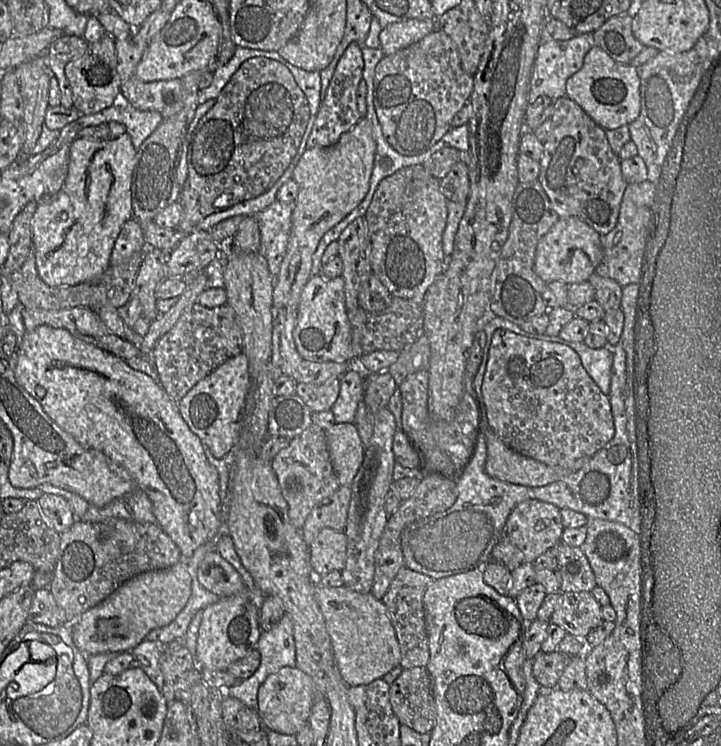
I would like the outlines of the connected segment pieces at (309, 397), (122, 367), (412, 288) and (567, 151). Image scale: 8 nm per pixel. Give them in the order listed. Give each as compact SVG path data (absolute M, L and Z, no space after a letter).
M338 379L329 380L323 384L298 382L295 386L295 393L312 412L330 410L338 398L339 392Z
M41 325L32 330L25 331L15 352L15 358L14 375L16 381L40 402L47 415L64 431L72 435L80 445L102 452L112 463L124 468L129 473L137 489L144 492L151 501L152 511L156 518L156 525L177 545L181 553L181 559L190 558L199 546L215 538L222 523L222 503L219 493L218 472L208 462L201 439L190 430L180 415L177 401L167 394L158 381L153 380L141 371L134 370L125 360L73 336L66 329L53 328L47 325Z
M422 164L403 168L379 183L364 218L371 241L371 272L392 297L423 302L429 286L444 271L442 234L447 221L447 201L440 191L440 180L432 176Z
M567 96L555 100L550 120L553 129L544 142L537 180L560 219L578 218L600 235L606 235L617 224L622 198L629 185L622 175L619 153L613 152L606 130Z

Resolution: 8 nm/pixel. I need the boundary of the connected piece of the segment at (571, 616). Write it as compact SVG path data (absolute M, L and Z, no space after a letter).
M591 591L561 593L549 622L562 627L567 634L585 638L603 622L601 609Z

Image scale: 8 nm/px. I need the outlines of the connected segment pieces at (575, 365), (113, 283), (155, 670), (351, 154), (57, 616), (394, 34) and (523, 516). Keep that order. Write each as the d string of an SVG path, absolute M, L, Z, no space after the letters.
M503 329L495 331L487 351L481 396L487 423L495 434L519 454L549 466L568 467L583 457L591 457L615 433L608 395L589 376L578 354L562 343L529 338Z
M31 249L20 268L11 277L17 292L18 302L23 308L60 310L72 307L88 307L99 311L104 307L119 308L130 299L134 280L142 262L144 252L137 253L119 265L110 265L101 277L92 282L76 285L52 287L48 286L38 275L34 252Z
M146 639L129 651L134 656L131 667L140 668L160 691L165 685L164 676L159 667L160 659L166 652L166 644Z
M363 118L351 130L344 133L336 144L306 149L297 162L291 177L298 185L298 194L293 202L291 230L279 272L274 277L273 308L277 313L279 310L297 310L302 290L313 275L313 255L320 240L362 202L370 189L376 151L373 123Z
M49 589L35 590L28 614L28 621L49 627L58 627L66 624L64 612Z
M408 19L389 24L379 34L385 56L404 49L436 30L435 19Z
M536 499L519 503L508 516L504 536L510 538L524 556L524 561L533 563L540 555L552 549L559 541L564 530L560 508L554 504Z

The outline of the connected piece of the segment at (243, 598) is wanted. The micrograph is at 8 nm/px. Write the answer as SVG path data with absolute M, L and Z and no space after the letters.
M253 594L221 598L217 603L206 607L202 613L194 653L196 665L200 670L226 671L230 664L256 650L262 633L259 618L259 599Z

